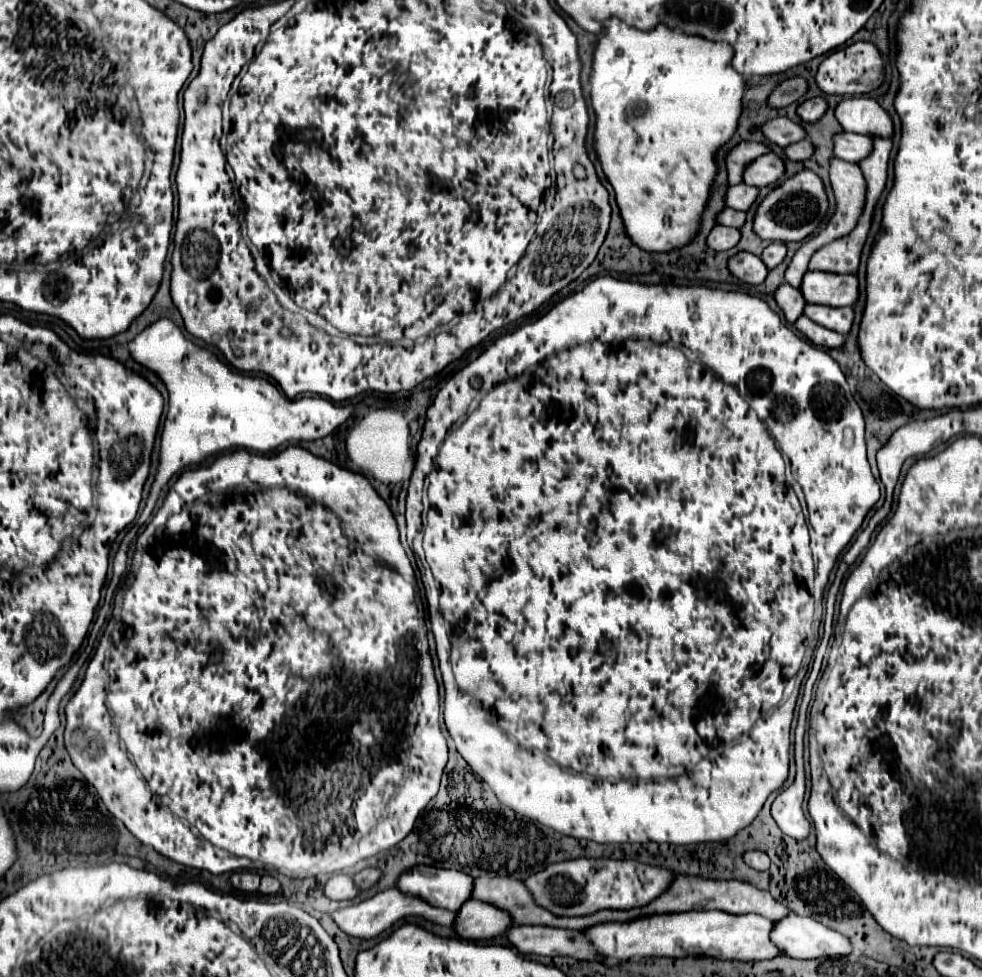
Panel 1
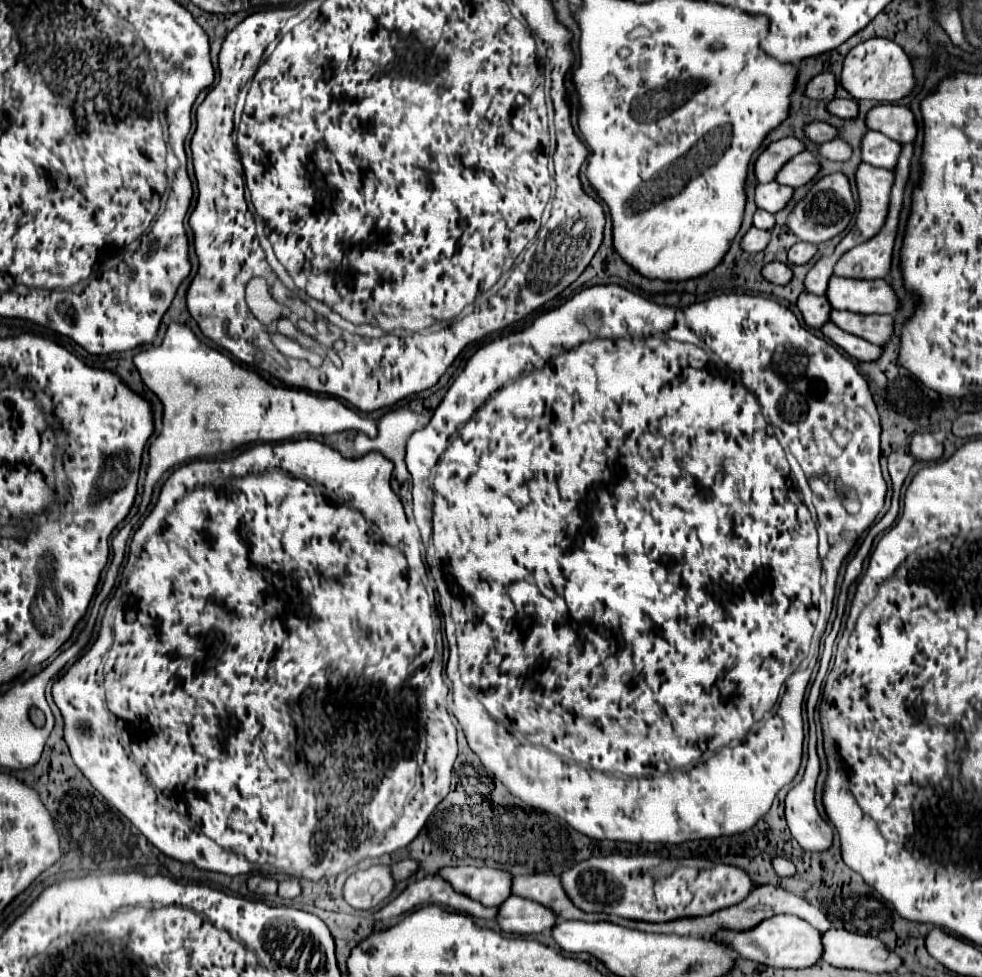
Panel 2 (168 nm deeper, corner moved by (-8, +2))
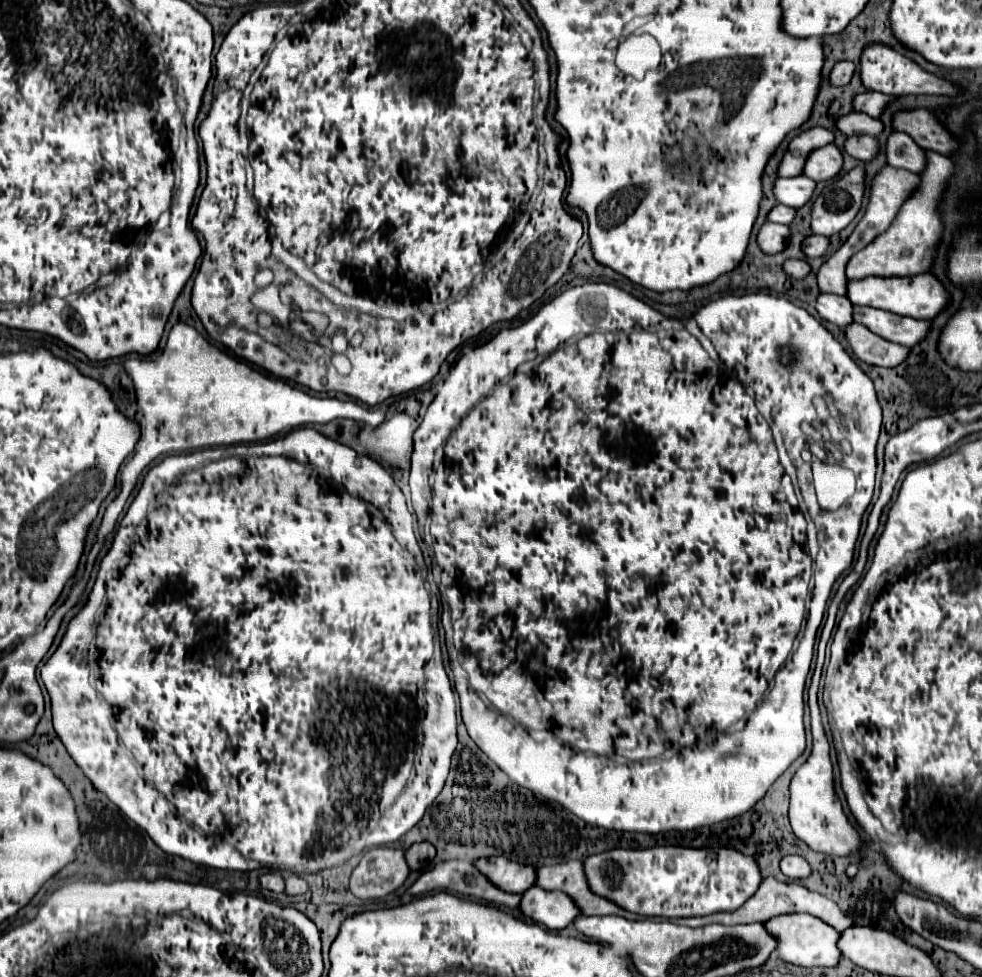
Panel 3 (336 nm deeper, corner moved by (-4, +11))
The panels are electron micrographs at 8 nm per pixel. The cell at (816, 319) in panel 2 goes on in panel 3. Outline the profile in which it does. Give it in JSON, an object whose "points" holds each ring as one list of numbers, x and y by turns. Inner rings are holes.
{"points":[[820,293,816,297,816,303,814,303,818,315,838,327,844,327,848,323,852,323,852,303,842,297,842,295,832,295,832,293]]}

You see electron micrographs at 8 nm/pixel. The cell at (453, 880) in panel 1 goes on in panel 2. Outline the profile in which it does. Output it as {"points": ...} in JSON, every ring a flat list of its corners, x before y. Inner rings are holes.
{"points":[[444,868,440,872,454,890,482,902,484,906,500,906,510,896,510,882,512,874,494,868]]}

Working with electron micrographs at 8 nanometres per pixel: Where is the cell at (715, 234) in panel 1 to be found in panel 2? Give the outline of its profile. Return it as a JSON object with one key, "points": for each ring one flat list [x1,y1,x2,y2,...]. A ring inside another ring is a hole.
{"points":[[750,228,746,236,742,238,742,250,746,252,762,252,770,244,770,232,768,230,758,230]]}

